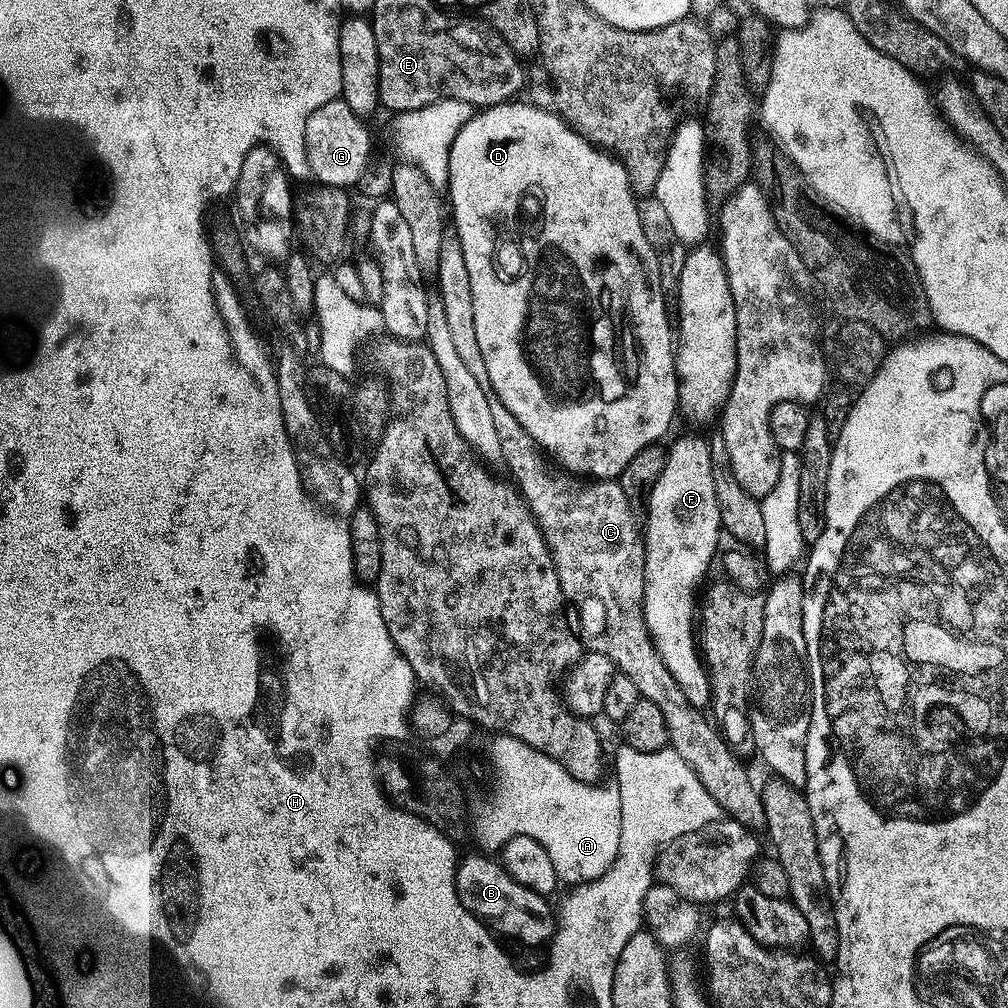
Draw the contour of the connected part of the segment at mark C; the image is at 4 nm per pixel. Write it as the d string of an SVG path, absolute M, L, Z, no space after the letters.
M445 231L434 279L446 310L452 341L462 363L474 378L478 378L486 394L490 415L494 418L494 430L498 430L500 460L512 471L511 479L528 503L548 544L565 597L572 599L573 596L580 600L585 596L589 600L589 610L600 612L604 629L589 634L591 651L606 654L606 658L616 664L619 675L631 678L641 697L654 702L658 710L662 710L670 747L688 763L690 770L694 770L698 782L706 786L720 808L745 828L763 829L761 789L752 785L747 770L740 765L743 764L741 757L729 748L713 721L693 706L686 694L682 694L682 686L674 682L674 674L666 670L650 638L644 617L644 538L638 516L636 520L632 513L635 512L633 504L626 494L622 494L622 486L615 479L598 480L565 472L549 459L544 449L522 428L518 418L502 406L498 394L494 394L482 350L478 350L478 334L474 334L474 294L470 294L470 273L466 270L462 242L455 231Z

